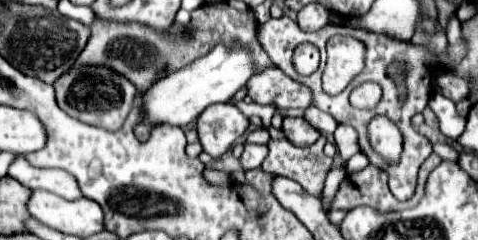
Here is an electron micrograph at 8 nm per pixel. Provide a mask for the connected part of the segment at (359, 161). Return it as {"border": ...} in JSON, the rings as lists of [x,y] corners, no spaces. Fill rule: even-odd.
{"border":[[[357,153],[353,159],[349,159],[349,161],[347,161],[346,174],[347,176],[350,176],[355,172],[361,171],[367,165],[369,165],[367,157],[363,157],[363,153]]]}

